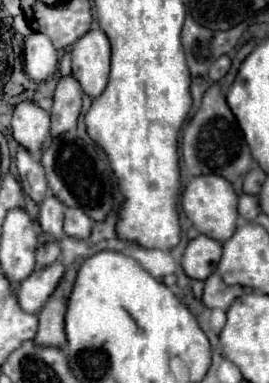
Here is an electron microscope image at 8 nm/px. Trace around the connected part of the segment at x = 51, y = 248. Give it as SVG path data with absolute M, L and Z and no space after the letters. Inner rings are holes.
M54 241L44 243L38 251L36 251L36 267L48 267L52 263L56 263L60 259L60 247Z

